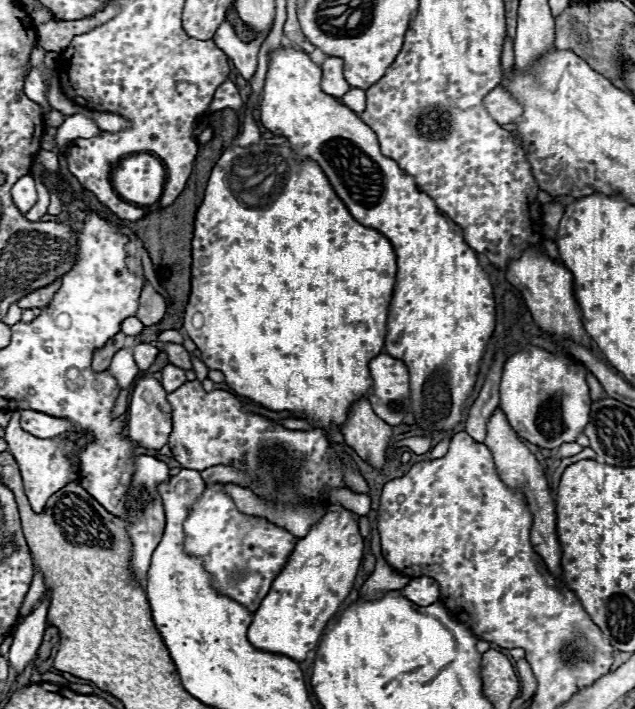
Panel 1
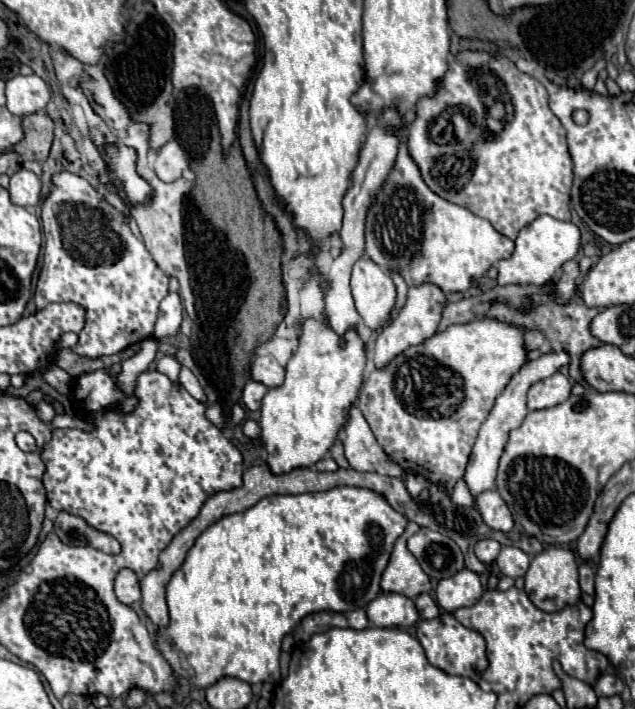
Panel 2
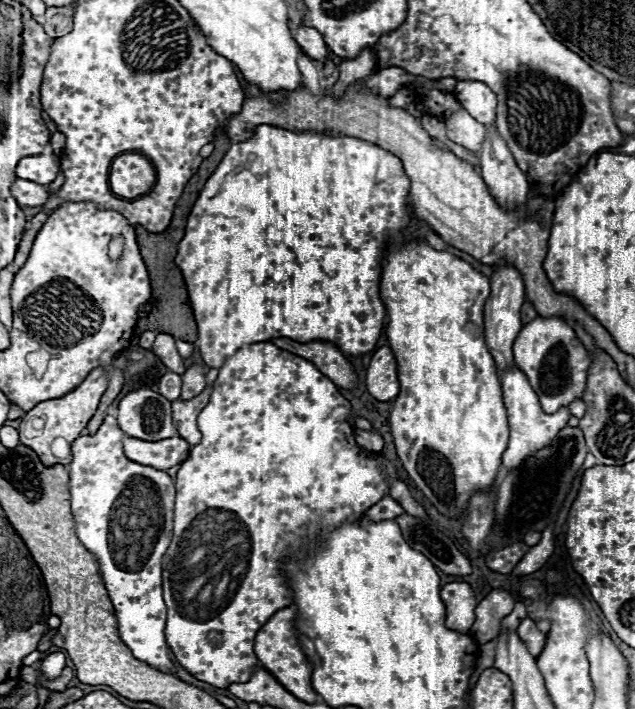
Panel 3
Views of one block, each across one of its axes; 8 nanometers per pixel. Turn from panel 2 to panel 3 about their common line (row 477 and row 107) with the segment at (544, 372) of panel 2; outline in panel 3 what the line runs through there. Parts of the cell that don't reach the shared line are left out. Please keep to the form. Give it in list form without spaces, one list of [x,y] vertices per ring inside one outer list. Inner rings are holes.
[[[460,80],[456,84],[456,98],[472,118],[482,124],[492,124],[496,118],[496,94],[476,80]]]

